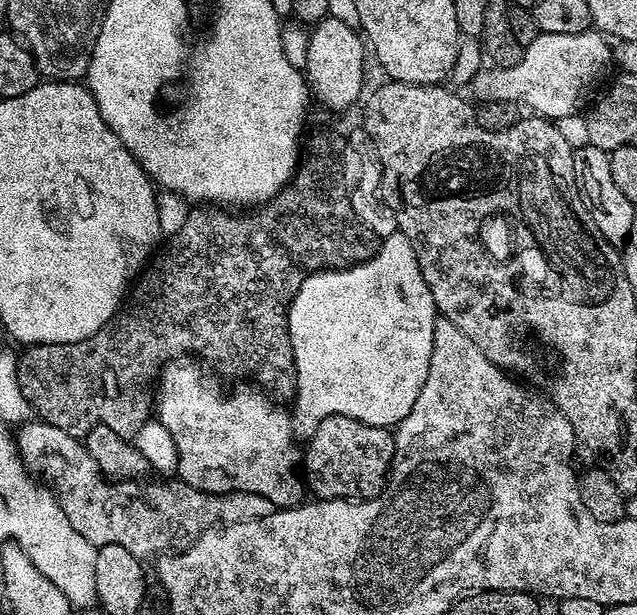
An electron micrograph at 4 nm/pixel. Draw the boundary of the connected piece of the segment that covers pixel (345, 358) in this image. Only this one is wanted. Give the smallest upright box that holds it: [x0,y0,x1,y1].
[287,234,437,428]

